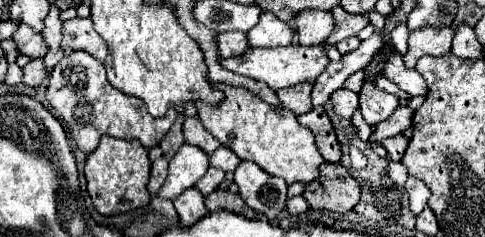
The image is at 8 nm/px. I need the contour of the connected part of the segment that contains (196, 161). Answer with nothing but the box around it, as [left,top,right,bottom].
[160,144,208,200]

